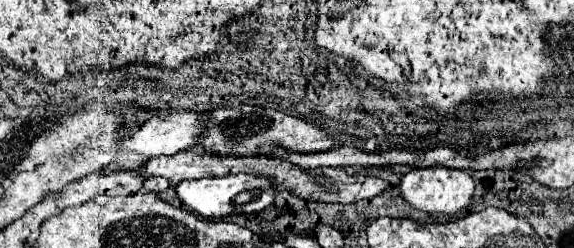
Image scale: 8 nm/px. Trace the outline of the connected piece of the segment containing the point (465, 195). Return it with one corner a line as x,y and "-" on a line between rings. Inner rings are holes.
433,165
427,169
415,167
407,175
403,175
401,185
399,185
401,197
413,209
419,209
423,213
443,213
443,215
455,215
461,209
465,209
473,195
473,187
475,187
475,183
473,183
471,175
457,171
457,169
443,167
443,165

